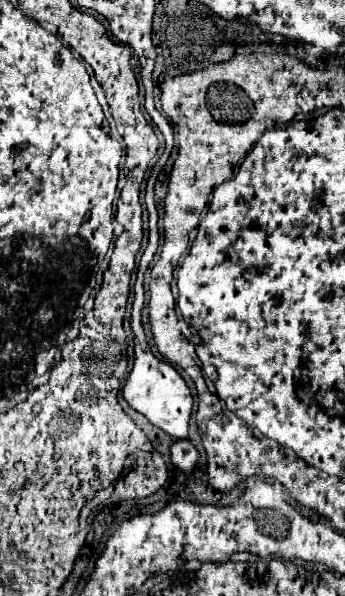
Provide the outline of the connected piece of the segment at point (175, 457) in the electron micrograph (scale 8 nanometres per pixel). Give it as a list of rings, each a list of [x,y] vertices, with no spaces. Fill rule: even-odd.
[[[175,441],[171,445],[171,461],[177,469],[181,469],[185,473],[191,473],[197,467],[199,453],[189,441]]]

